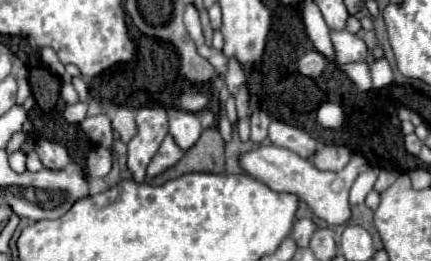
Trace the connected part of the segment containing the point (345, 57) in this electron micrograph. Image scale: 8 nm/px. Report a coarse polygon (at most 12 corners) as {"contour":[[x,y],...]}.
{"contour":[[331,31],[335,63],[369,57],[367,43],[345,31]]}

